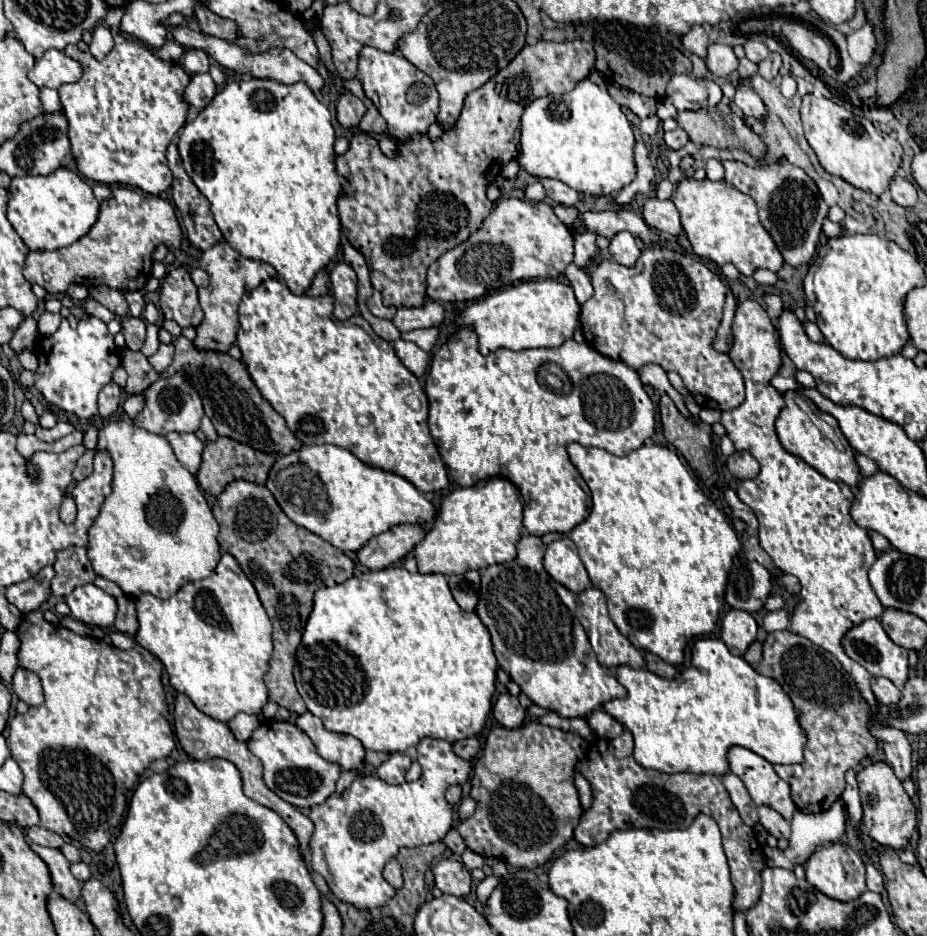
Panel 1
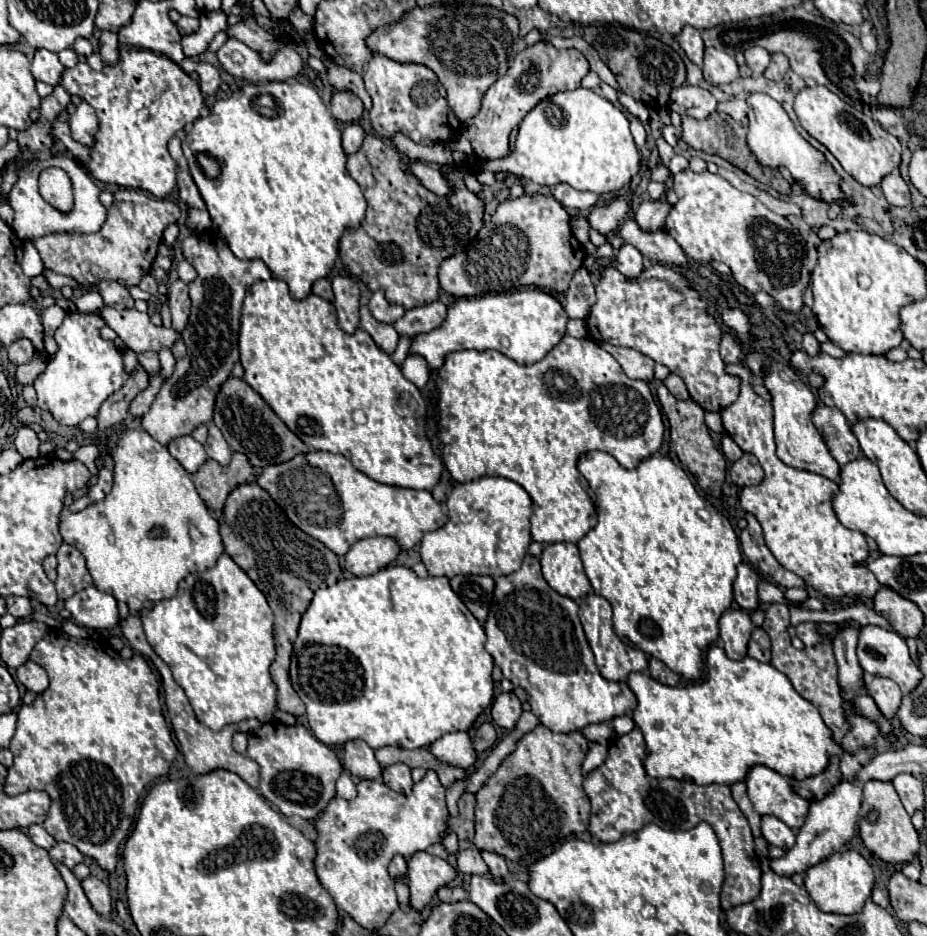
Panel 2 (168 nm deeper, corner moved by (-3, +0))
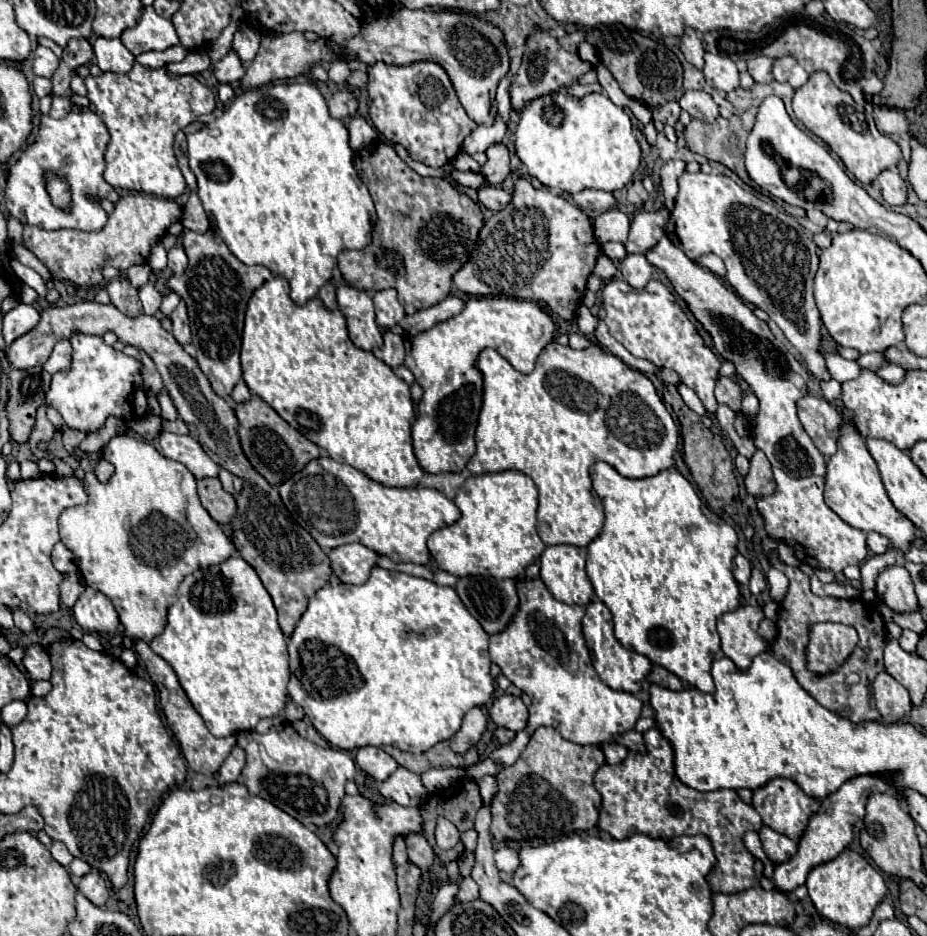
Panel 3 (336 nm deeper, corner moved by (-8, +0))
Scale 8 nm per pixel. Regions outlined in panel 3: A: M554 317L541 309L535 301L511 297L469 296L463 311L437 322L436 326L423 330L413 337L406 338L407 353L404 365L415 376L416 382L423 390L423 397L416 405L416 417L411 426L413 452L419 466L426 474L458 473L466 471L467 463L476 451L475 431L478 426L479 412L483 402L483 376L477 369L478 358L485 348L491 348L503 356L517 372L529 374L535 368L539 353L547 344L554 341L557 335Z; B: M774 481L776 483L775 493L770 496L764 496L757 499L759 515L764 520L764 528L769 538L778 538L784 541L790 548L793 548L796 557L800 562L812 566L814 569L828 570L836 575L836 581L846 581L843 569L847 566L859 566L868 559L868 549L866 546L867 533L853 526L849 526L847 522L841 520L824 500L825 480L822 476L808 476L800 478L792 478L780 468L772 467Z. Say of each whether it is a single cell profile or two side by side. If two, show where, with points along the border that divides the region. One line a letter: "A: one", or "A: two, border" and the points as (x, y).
A: one
B: one

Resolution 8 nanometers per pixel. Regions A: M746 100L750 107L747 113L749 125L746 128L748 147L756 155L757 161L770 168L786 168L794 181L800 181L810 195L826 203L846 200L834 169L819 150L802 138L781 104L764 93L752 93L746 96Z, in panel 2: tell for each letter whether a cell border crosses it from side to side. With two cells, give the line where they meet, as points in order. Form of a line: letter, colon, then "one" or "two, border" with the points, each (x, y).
A: one

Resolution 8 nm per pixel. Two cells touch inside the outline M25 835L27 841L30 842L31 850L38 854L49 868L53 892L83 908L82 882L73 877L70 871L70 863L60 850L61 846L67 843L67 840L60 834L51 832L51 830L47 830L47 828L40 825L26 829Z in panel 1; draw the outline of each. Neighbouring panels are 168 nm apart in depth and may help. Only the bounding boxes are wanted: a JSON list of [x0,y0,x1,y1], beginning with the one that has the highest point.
[[25,825,67,849],[30,843,84,908]]

